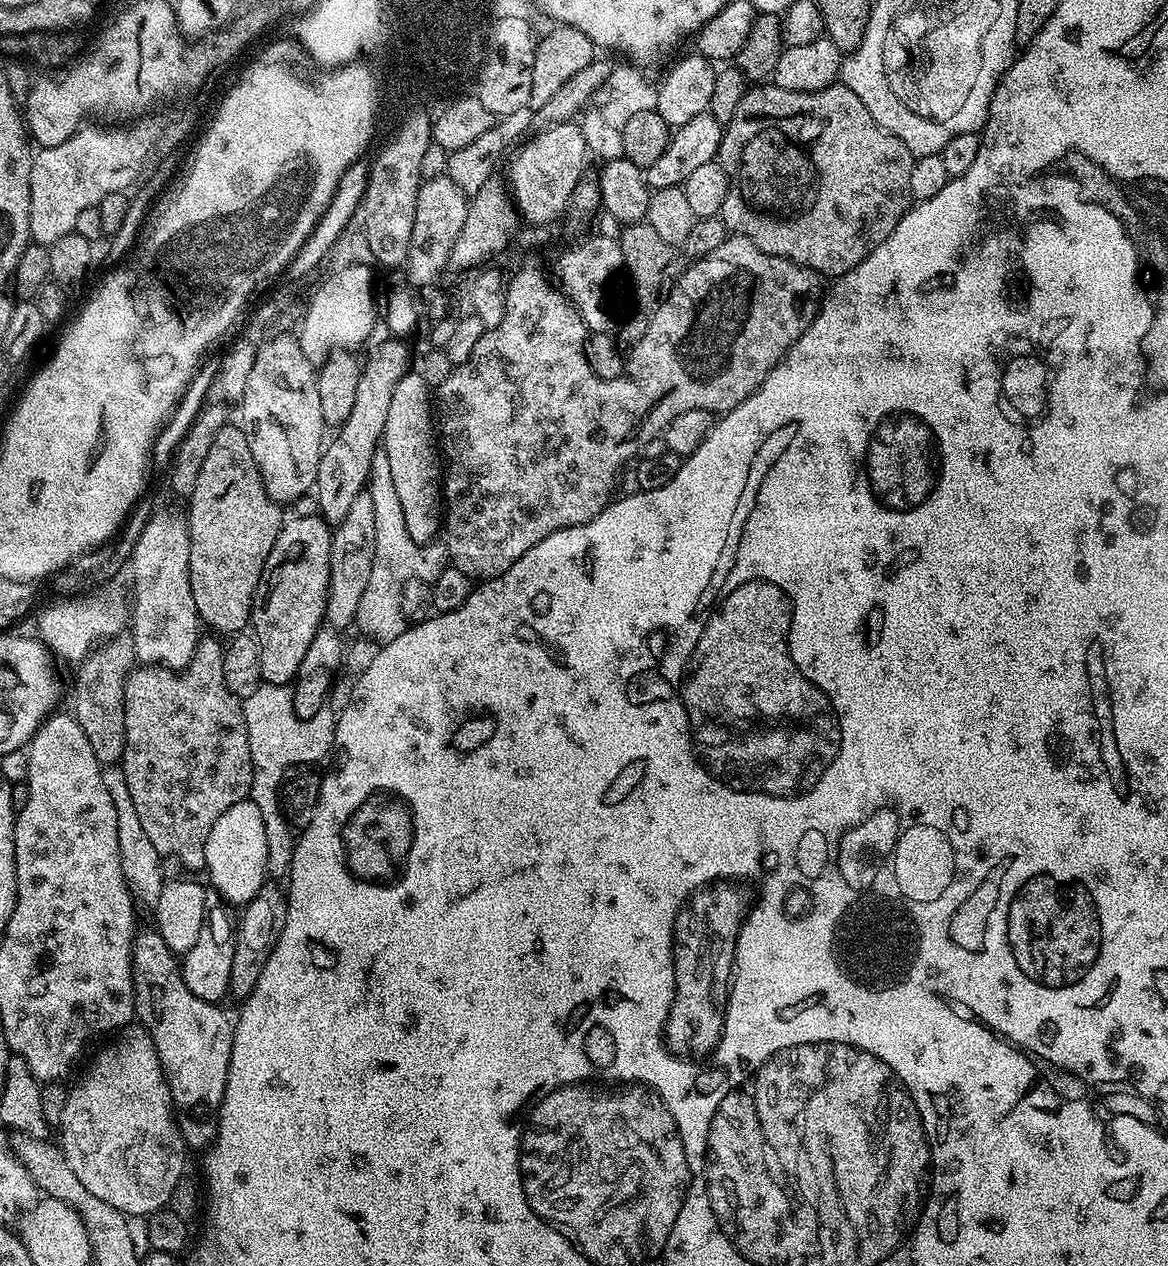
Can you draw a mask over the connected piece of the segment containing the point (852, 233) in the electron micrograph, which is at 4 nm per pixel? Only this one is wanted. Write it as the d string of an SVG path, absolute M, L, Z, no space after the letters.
M771 82L749 87L742 102L738 102L738 110L734 110L732 117L723 125L723 130L724 137L720 143L718 162L724 167L724 173L728 176L728 189L720 207L719 217L724 221L725 228L729 233L745 236L750 242L754 242L758 250L812 268L820 273L821 277L839 278L854 266L858 266L858 262L865 260L892 233L894 226L898 226L898 222L910 207L910 170L914 163L912 151L908 149L906 142L902 142L902 138L878 126L870 110L862 106L862 98L858 98L858 94L854 94L854 90L850 90L842 82L831 84L817 92L795 92L777 88Z

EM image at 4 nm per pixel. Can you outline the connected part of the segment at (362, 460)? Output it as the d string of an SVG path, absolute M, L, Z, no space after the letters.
M389 338L375 345L372 357L363 361L350 418L346 418L346 422L335 429L336 437L333 440L331 437L320 453L314 497L316 496L316 504L320 507L317 508L319 515L330 526L338 525L342 518L346 518L351 503L354 498L358 498L360 492L365 491L372 474L372 458L384 438L394 386L410 371L408 348L404 344L407 343L403 339Z

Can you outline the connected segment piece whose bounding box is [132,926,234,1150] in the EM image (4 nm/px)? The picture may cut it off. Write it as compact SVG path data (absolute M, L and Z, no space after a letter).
M155 927L137 931L132 942L132 993L136 999L135 1019L143 1025L153 1040L162 1074L169 1086L172 1110L182 1139L189 1149L204 1150L211 1145L216 1136L216 1122L220 1115L222 1098L226 1090L226 1078L232 1053L233 1025L228 1024L224 1012L213 1001L203 1000L190 994L188 983L180 972L181 961L167 948Z

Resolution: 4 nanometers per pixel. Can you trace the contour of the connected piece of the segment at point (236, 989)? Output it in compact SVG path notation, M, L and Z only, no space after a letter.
M265 882L261 889L254 894L251 901L243 905L240 916L240 924L235 929L236 949L234 958L228 967L228 990L240 1002L248 999L248 995L254 990L258 977L262 970L266 970L266 962L270 958L273 946L278 942L282 934L282 926L286 926L286 914L288 913L288 898L283 887L276 882Z

